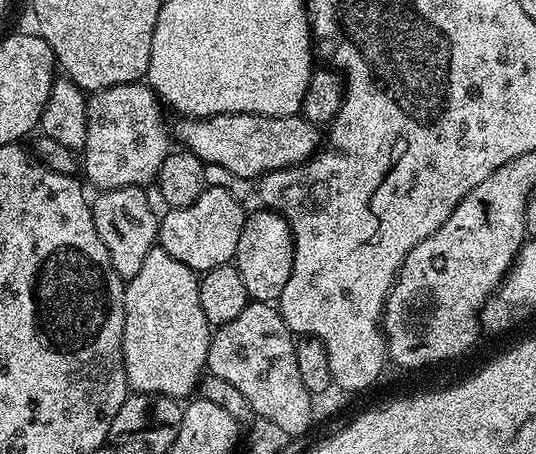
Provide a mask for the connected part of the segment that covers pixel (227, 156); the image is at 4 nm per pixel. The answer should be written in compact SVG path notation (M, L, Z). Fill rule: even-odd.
M300 113L291 116L263 116L262 114L216 114L210 118L186 118L176 119L171 134L177 138L184 149L190 150L199 160L210 166L218 166L227 172L231 172L240 178L260 180L265 174L275 172L279 168L297 166L301 162L313 157L323 142L323 134L319 131L318 123L309 122L301 117Z

